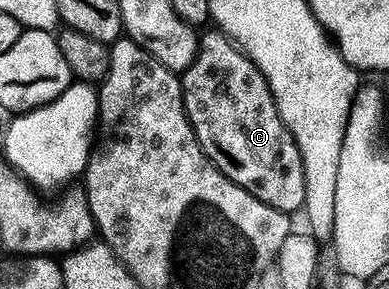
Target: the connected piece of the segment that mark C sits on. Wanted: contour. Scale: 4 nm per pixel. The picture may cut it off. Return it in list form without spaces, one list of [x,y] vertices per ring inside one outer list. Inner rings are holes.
[[[212,27],[204,32],[198,37],[196,58],[188,69],[179,74],[186,115],[202,151],[216,164],[218,171],[222,171],[222,175],[238,183],[238,187],[250,191],[250,195],[262,203],[289,215],[295,214],[295,209],[303,210],[306,179],[303,177],[302,155],[293,135],[279,117],[274,95],[262,71],[258,71],[255,63],[219,29]]]

